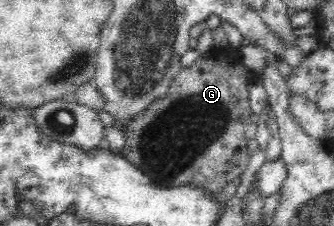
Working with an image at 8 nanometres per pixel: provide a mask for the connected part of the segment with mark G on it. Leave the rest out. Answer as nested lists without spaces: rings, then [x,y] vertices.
[[[213,45],[208,57],[198,57],[192,66],[183,69],[173,79],[164,98],[158,99],[131,119],[123,128],[125,140],[123,149],[113,151],[113,154],[135,165],[145,173],[145,176],[149,176],[154,184],[163,188],[188,184],[200,186],[213,194],[221,193],[229,182],[233,182],[245,172],[249,164],[248,141],[245,134],[253,114],[249,90],[256,79],[258,76],[244,65],[243,54],[239,47]]]

